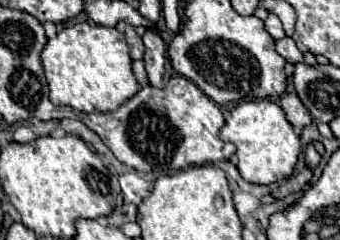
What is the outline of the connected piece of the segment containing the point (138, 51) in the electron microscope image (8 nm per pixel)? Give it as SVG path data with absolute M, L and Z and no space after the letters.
M119 22L115 28L125 34L127 44L129 44L129 52L131 52L131 58L133 58L133 60L141 60L141 58L143 58L143 52L145 52L145 46L143 46L141 36L137 36L137 32L133 30L133 26L129 26L129 24L125 24L125 22Z

